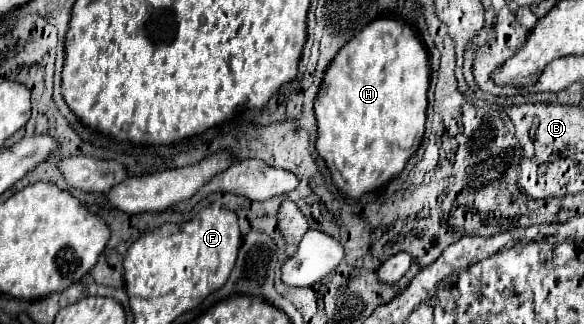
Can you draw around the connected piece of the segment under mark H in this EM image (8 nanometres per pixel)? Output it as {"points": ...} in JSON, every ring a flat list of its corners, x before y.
{"points":[[380,17,368,23,338,51,338,59,330,63,322,79,314,111,318,123,316,151,326,161,334,185,348,197,360,197,394,179,416,153,424,135,426,107,430,87,430,59,418,33,402,19]]}

